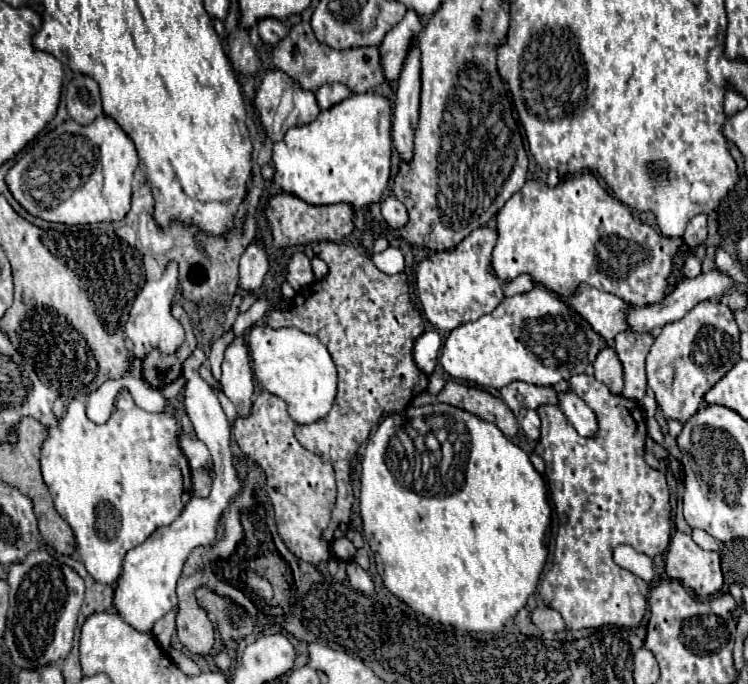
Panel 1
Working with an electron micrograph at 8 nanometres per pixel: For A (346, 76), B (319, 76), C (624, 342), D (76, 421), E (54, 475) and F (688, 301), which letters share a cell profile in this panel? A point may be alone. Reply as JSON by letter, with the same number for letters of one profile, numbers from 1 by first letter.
{"A":1,"B":1,"C":2,"D":3,"E":3,"F":4}

